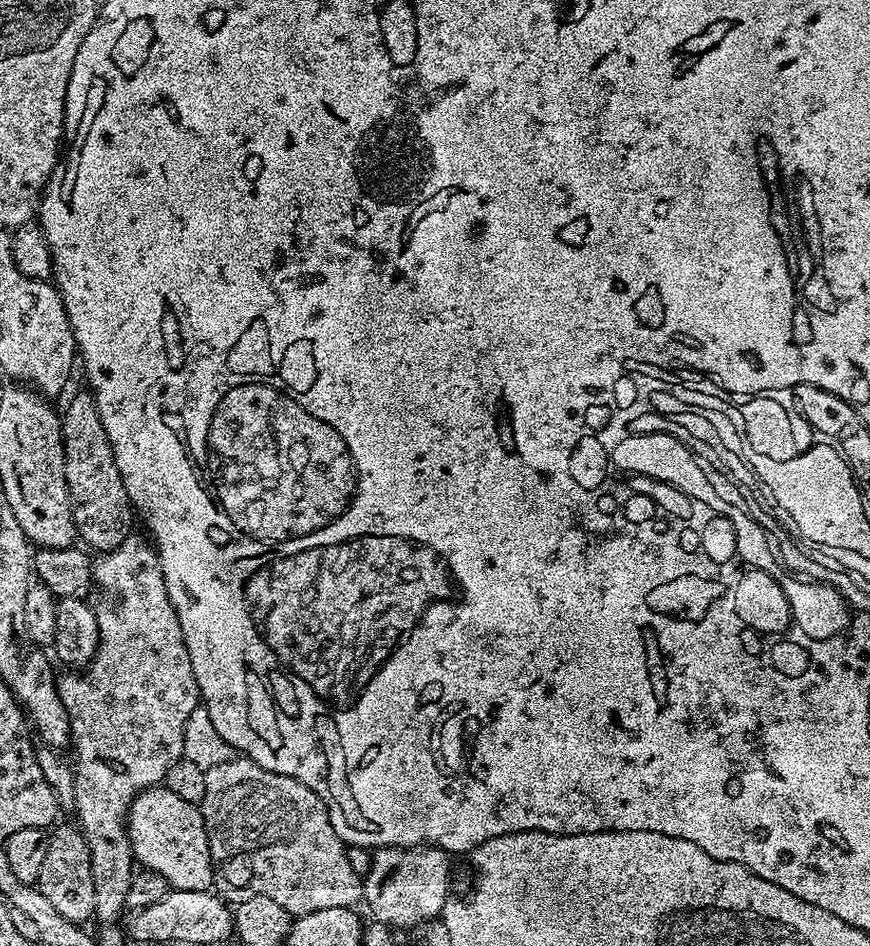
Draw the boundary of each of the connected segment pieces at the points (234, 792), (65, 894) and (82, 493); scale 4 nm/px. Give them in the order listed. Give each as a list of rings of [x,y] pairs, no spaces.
[[[235,758],[222,762],[221,765],[207,769],[204,777],[206,778],[206,794],[201,798],[198,807],[208,831],[208,845],[210,846],[210,858],[212,859],[212,883],[215,891],[225,901],[237,905],[246,902],[246,898],[254,898],[255,896],[274,898],[274,902],[278,902],[278,906],[285,908],[294,918],[305,916],[314,910],[352,908],[356,906],[356,903],[358,905],[361,903],[364,894],[361,873],[359,871],[356,873],[356,868],[352,865],[351,858],[348,857],[349,849],[344,841],[338,838],[338,834],[334,834],[333,817],[331,815],[328,816],[328,812],[330,813],[329,805],[321,796],[314,794],[314,790],[310,790],[305,784],[298,782],[294,778],[283,776],[282,774],[274,774],[247,758]]]
[[[57,827],[48,837],[46,846],[46,858],[42,862],[42,874],[38,881],[38,887],[43,896],[54,906],[54,910],[66,918],[70,923],[83,925],[84,920],[92,920],[96,910],[96,891],[94,890],[94,878],[92,877],[92,859],[88,843],[84,841],[84,833],[72,828]]]
[[[83,391],[69,402],[68,409],[63,409],[60,421],[60,429],[64,435],[64,453],[66,454],[66,486],[70,490],[70,506],[74,514],[77,537],[81,541],[85,540],[83,543],[93,553],[103,554],[122,546],[126,542],[126,538],[133,535],[134,509],[128,501],[128,495],[122,482],[122,474],[118,474],[116,455],[110,446],[110,438],[106,438],[106,428],[102,426],[102,418],[98,414],[96,400],[91,391]]]

